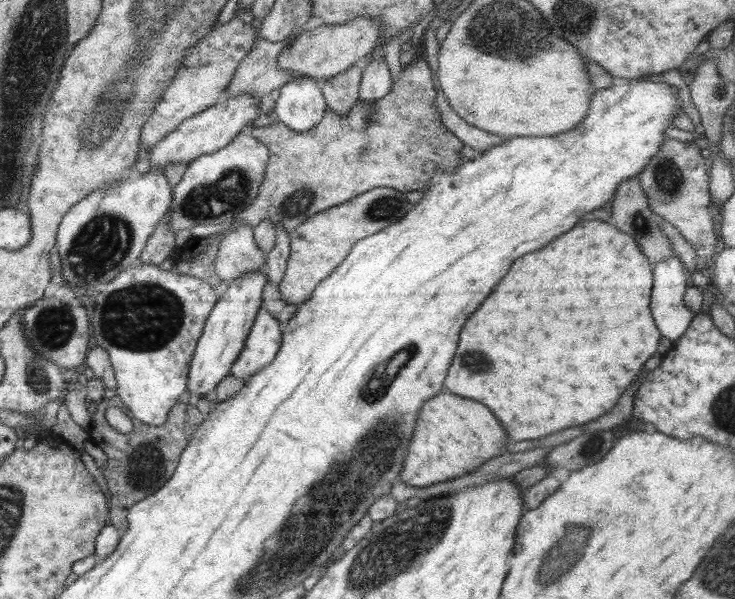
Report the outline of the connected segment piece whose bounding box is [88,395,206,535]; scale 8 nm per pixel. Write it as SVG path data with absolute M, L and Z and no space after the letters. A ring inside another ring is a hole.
M118 395L103 399L96 406L94 418L91 418L91 429L88 433L92 444L101 448L107 456L107 465L102 470L102 474L112 496L111 506L109 507L109 522L123 535L129 522L127 517L122 516L122 514L128 514L134 502L158 492L168 482L178 466L182 451L190 442L193 432L204 422L206 415L197 409L193 401L189 403L178 401L170 409L166 422L160 426L144 424L130 414L133 431L123 434L110 427L104 417L105 410L110 406L119 406L127 412L125 404ZM120 496L122 496L122 502L120 502Z

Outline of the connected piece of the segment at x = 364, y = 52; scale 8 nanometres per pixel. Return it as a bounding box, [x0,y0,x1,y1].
[278,16,381,82]

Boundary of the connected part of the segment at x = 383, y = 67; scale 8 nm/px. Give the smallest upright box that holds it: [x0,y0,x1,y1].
[359,55,393,103]

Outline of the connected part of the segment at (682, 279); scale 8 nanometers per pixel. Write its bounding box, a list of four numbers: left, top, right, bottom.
[652,258,695,343]

